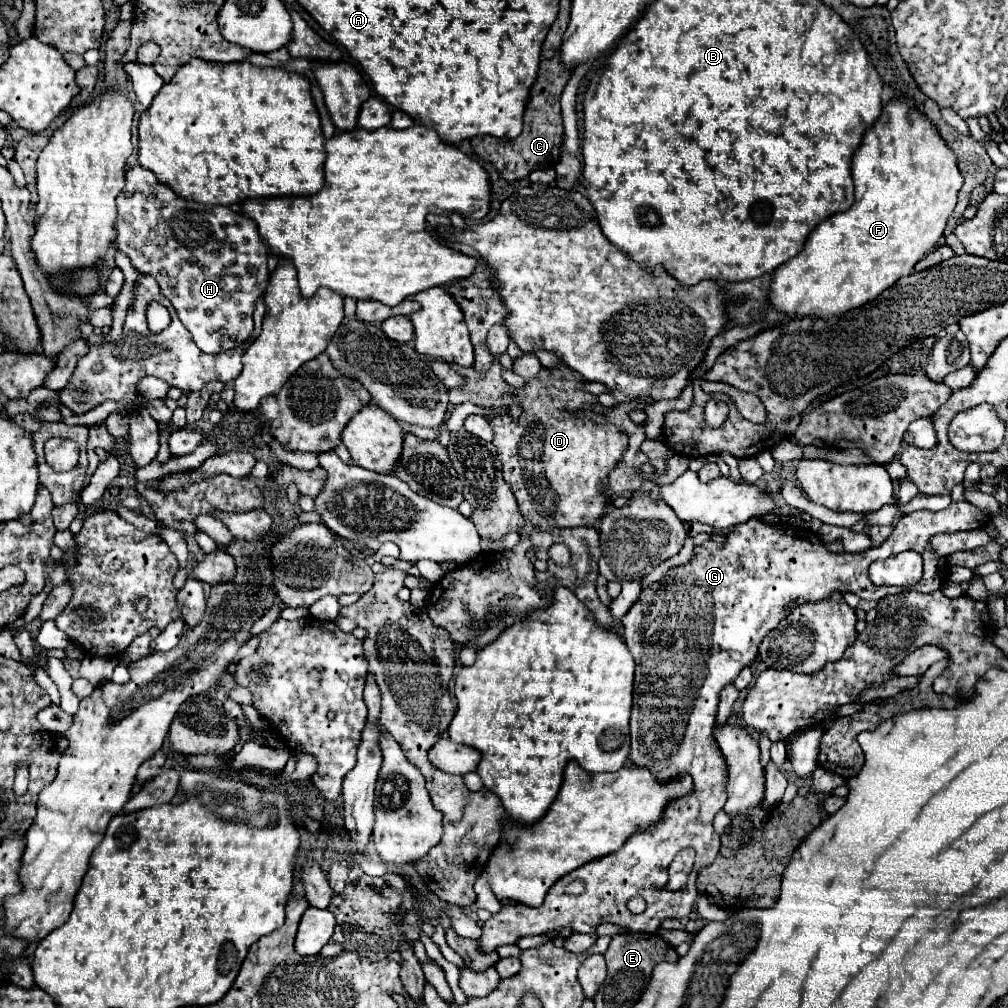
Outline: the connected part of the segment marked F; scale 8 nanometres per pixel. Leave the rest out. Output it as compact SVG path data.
M904 100L886 102L878 122L866 130L862 146L852 156L852 178L856 186L854 204L846 212L822 220L808 236L804 250L772 274L770 304L778 314L792 318L832 318L880 296L884 288L912 274L916 262L936 248L954 212L956 194L962 188L962 174L958 172L954 152L944 144L932 122Z

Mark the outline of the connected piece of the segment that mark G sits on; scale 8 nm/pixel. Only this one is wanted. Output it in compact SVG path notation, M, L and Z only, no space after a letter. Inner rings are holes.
M952 502L948 508L930 512L918 510L906 514L894 528L894 532L876 548L870 548L860 554L848 552L828 552L818 534L808 528L794 528L786 524L768 526L760 520L748 520L730 528L726 532L726 540L722 544L704 542L694 548L692 560L676 570L670 570L660 582L650 584L642 590L636 604L622 618L624 624L624 642L636 660L636 680L634 680L634 706L630 718L630 734L632 734L632 754L630 760L638 766L648 766L660 780L670 780L678 774L690 774L694 778L694 792L684 796L682 800L674 800L666 810L658 824L650 826L644 832L636 832L624 848L602 856L600 860L592 860L592 864L584 864L570 876L564 876L554 884L542 906L526 906L526 904L504 904L500 912L492 914L484 926L482 936L478 938L480 952L494 952L498 946L516 944L516 940L534 934L548 934L558 928L572 928L574 932L596 932L596 928L604 922L612 922L622 926L626 932L642 932L654 934L662 920L666 918L682 918L694 910L698 900L696 876L698 868L712 864L720 850L720 836L712 828L712 820L716 812L720 812L726 804L726 762L722 752L714 740L714 724L716 724L716 708L720 700L720 692L724 686L732 684L742 668L752 666L758 658L758 646L762 638L778 626L778 622L786 616L786 612L802 602L818 602L828 598L832 592L854 592L862 600L880 600L888 594L896 594L898 588L874 586L868 578L868 564L876 560L884 560L892 554L904 550L916 550L924 558L924 576L916 584L916 592L936 592L946 582L946 560L936 556L930 548L930 538L940 532L956 532L956 530L974 530L986 526L986 516L968 502ZM684 850L696 850L696 862L690 874L690 882L680 892L668 892L668 864L674 856ZM632 896L642 896L646 900L646 910L642 914L632 914L628 910L628 900Z

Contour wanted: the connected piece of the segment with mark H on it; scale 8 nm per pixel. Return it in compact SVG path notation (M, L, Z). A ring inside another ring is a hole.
M144 166L126 168L126 186L116 198L116 206L116 246L132 258L132 266L138 272L152 274L158 280L162 294L176 308L178 318L194 336L196 346L208 354L220 354L234 346L240 346L254 328L254 304L264 294L270 278L268 246L260 240L256 224L232 206L206 206L184 200L180 196L176 198L176 192L166 184L160 184L154 172Z

